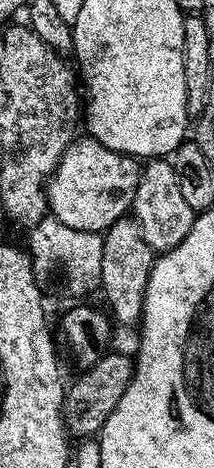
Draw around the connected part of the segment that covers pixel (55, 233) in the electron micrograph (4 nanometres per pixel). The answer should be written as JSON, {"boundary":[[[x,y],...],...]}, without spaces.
{"boundary":[[[48,214],[41,222],[31,227],[29,236],[31,236],[31,248],[29,247],[31,269],[35,281],[41,286],[47,286],[54,272],[63,272],[63,288],[75,302],[82,301],[91,291],[99,288],[103,253],[103,237],[100,233],[73,230],[73,226],[65,226],[65,222]]]}

